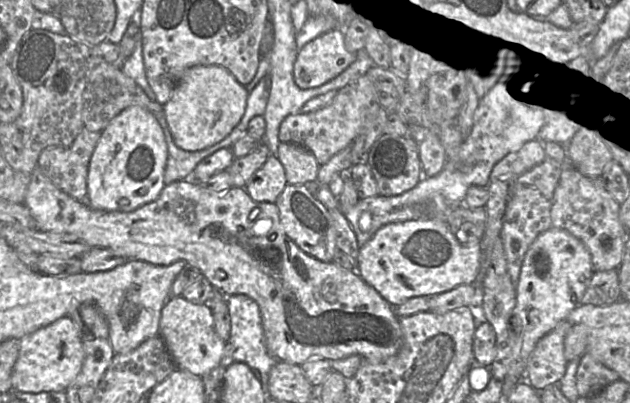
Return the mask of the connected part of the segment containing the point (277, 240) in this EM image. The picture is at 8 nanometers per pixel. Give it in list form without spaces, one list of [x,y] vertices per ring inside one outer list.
[[[36,167],[30,176],[30,182],[27,187],[25,200],[23,203],[34,217],[37,228],[43,232],[68,233],[84,240],[91,247],[102,247],[113,250],[120,256],[129,259],[146,261],[155,265],[170,265],[176,261],[183,260],[186,263],[196,267],[209,283],[225,296],[243,294],[254,300],[259,306],[262,328],[265,337],[265,343],[270,354],[277,361],[284,361],[291,364],[302,365],[312,359],[339,360],[351,355],[361,356],[365,362],[380,362],[390,358],[398,353],[402,345],[402,331],[399,318],[394,313],[392,307],[372,286],[367,284],[357,273],[347,270],[335,264],[334,262],[323,262],[301,250],[285,233],[279,218],[279,210],[275,203],[254,201],[244,188],[232,186],[227,191],[218,194],[210,192],[196,182],[187,182],[185,180],[174,181],[165,185],[159,197],[131,212],[122,211],[101,211],[91,208],[82,201],[78,201],[69,196],[51,180],[46,177],[39,167]]]

